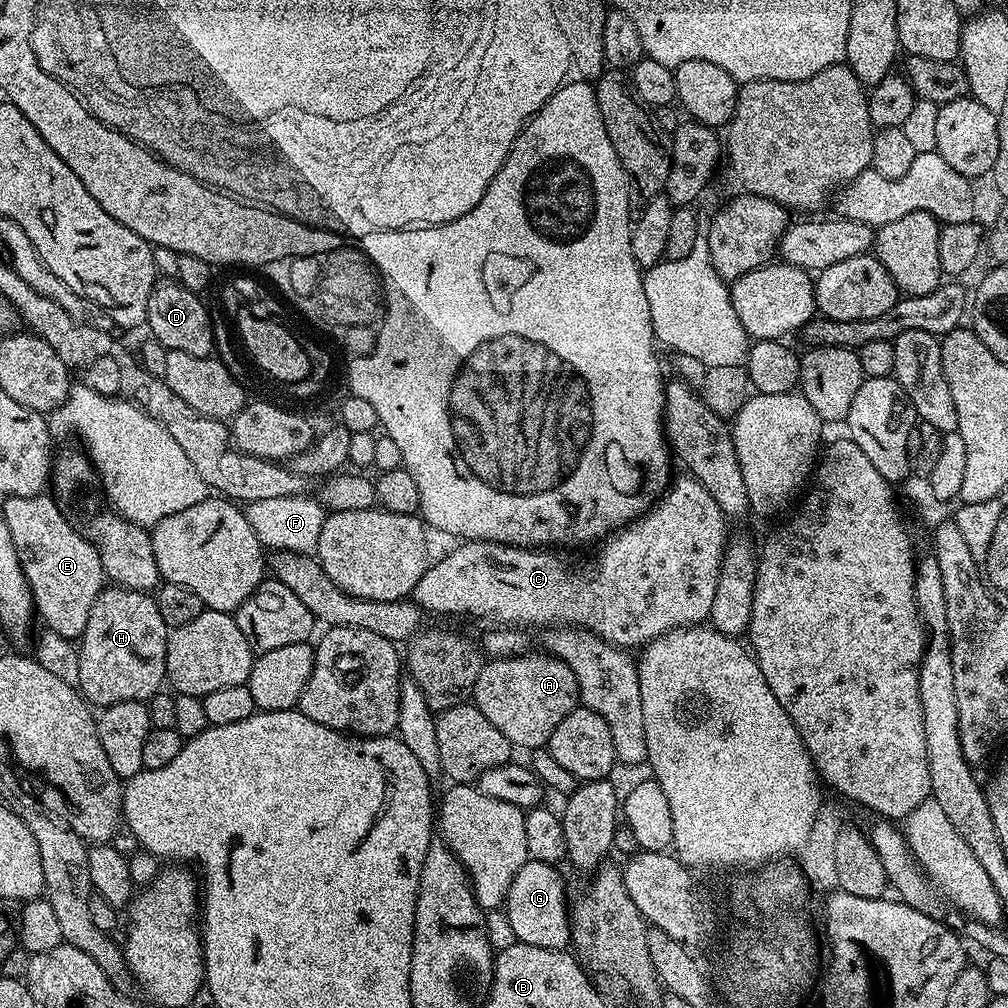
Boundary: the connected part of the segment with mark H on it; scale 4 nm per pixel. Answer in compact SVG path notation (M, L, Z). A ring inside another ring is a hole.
M105 587L98 594L94 606L90 606L90 622L86 622L86 630L78 641L78 688L89 705L107 706L131 700L147 702L154 693L161 691L166 680L164 671L169 631L166 622L162 622L162 614L158 614L155 595L129 588Z

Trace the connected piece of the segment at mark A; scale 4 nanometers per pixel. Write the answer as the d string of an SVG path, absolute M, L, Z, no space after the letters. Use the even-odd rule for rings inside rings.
M532 650L527 654L508 656L504 659L489 659L478 674L477 684L471 695L477 710L486 714L489 722L498 726L498 730L502 730L502 734L506 734L506 738L517 749L535 750L545 747L554 730L558 730L558 722L562 722L562 718L566 718L566 714L573 712L580 704L578 678L574 670L570 670L570 666L566 666L566 662L557 656L543 655L539 656Z

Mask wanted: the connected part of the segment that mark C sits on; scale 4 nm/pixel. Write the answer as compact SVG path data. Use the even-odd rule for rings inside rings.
M691 474L683 475L671 481L668 491L643 516L611 533L599 545L596 560L567 564L552 553L555 551L540 546L519 548L489 540L464 540L437 564L436 561L429 563L410 599L428 614L485 616L488 620L500 620L496 622L504 626L540 624L541 629L553 626L585 628L625 650L639 649L675 628L705 623L714 606L714 590L718 590L724 549L730 543L729 521L710 490Z

